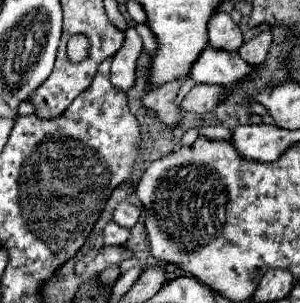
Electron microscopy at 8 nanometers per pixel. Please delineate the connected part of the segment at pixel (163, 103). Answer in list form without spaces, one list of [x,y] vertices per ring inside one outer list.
[[[168,82],[166,86],[160,88],[148,88],[142,98],[144,106],[154,110],[158,120],[170,128],[180,126],[184,114],[184,110],[174,102],[178,90],[180,90],[180,82]]]

